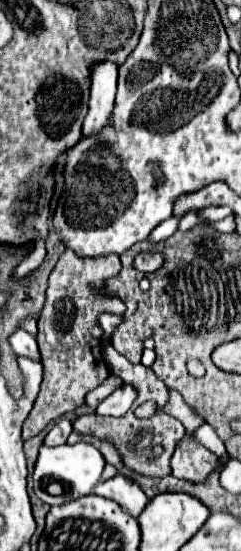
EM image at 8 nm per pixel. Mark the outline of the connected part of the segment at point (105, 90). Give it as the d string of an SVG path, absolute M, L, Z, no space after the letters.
M98 61L88 65L90 69L90 97L88 97L88 115L84 119L84 135L96 135L104 125L114 103L116 93L116 65L112 61Z

